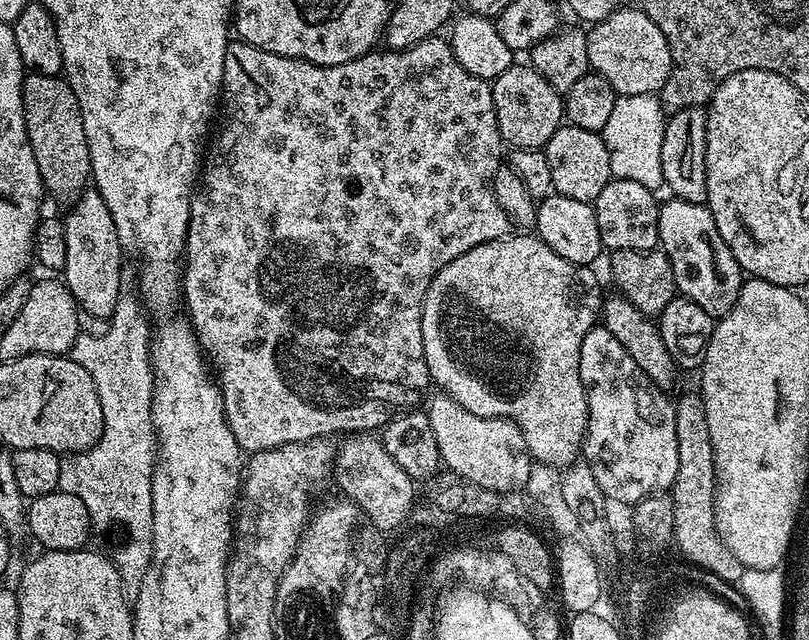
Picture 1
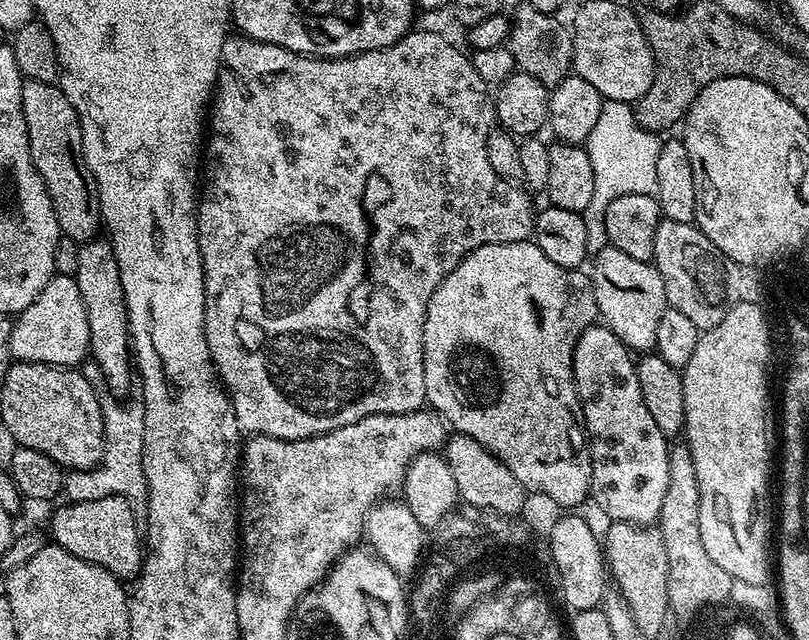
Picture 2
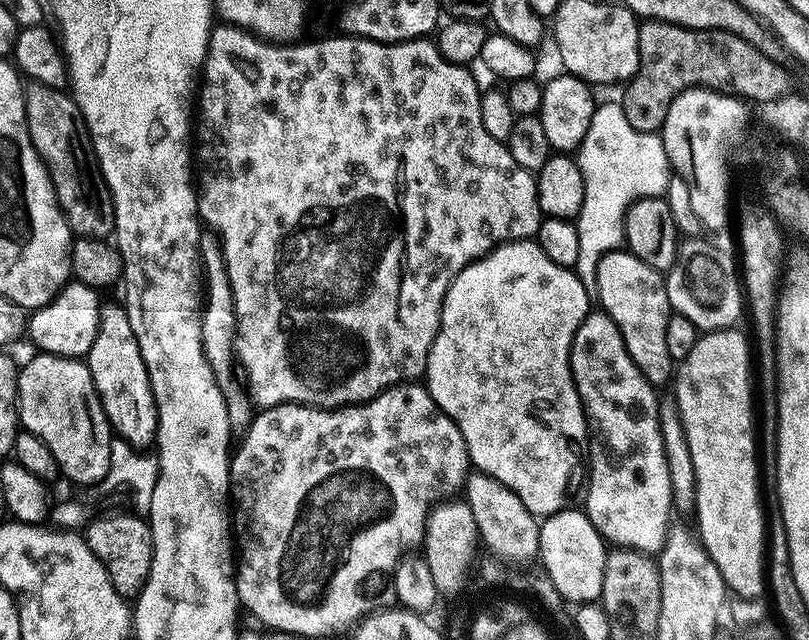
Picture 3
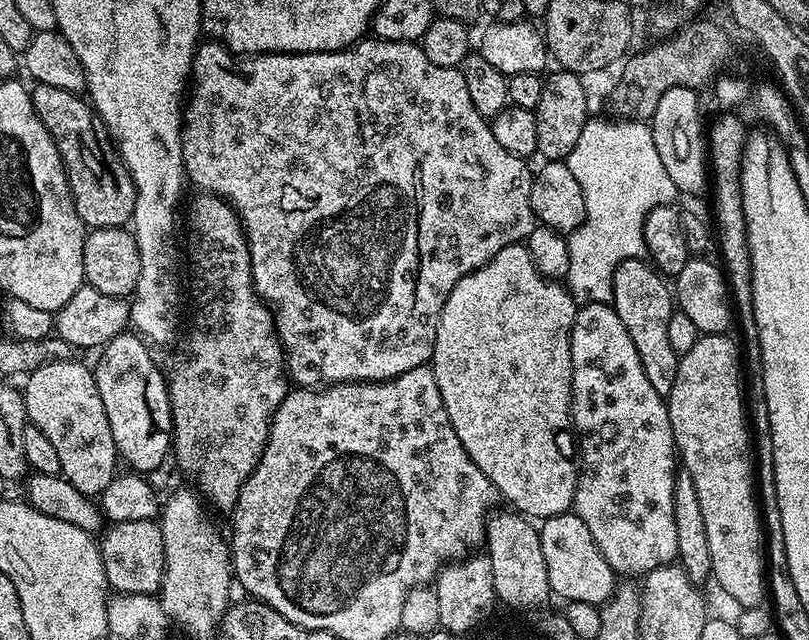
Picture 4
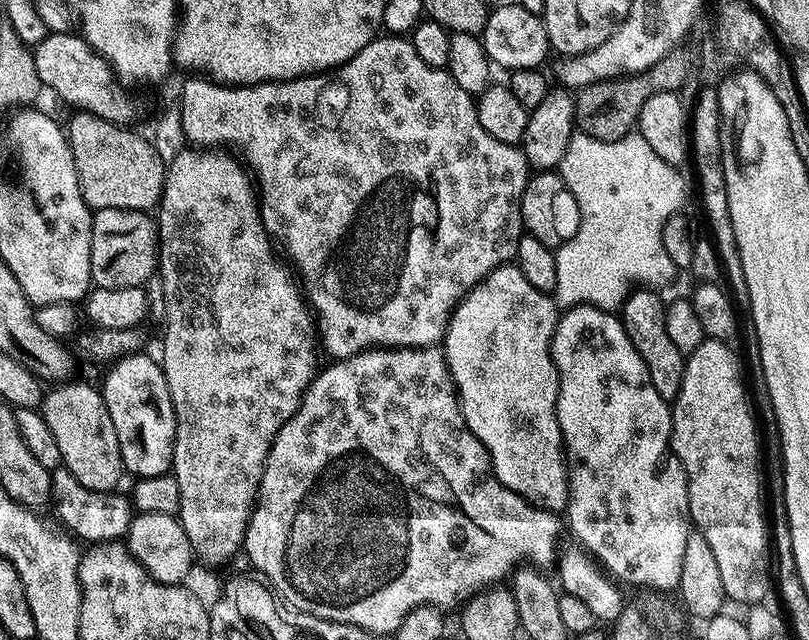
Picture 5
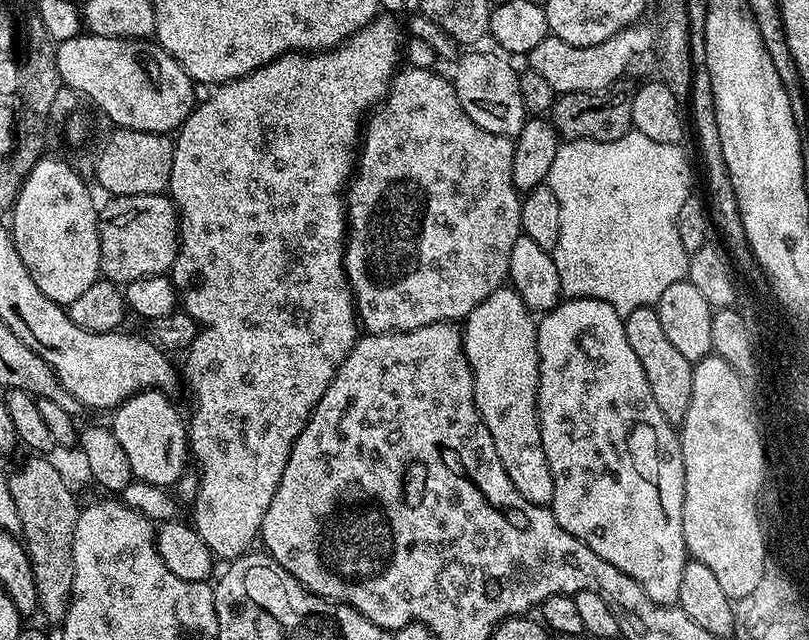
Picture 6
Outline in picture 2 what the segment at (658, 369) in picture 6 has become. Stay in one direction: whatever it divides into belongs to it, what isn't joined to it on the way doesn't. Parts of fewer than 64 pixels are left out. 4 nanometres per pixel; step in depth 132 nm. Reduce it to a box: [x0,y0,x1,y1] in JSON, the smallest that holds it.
[590,246,668,354]

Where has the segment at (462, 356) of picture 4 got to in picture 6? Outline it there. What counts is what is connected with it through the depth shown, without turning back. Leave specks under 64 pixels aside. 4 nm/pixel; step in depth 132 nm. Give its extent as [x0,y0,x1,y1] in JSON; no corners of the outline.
[463,286,554,505]

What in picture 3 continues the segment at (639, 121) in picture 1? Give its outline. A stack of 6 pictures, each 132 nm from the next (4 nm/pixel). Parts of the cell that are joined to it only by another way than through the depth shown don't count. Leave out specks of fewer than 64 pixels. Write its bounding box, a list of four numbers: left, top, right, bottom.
[574,103,670,290]

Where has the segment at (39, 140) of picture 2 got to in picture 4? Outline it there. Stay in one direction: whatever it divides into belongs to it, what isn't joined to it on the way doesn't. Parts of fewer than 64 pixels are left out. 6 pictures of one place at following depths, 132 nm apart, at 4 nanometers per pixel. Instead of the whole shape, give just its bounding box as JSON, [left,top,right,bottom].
[30,83,136,229]

